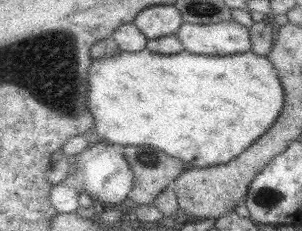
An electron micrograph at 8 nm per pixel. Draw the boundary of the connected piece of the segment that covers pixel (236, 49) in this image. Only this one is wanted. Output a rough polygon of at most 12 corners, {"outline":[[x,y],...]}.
{"outline":[[234,20],[184,22],[177,36],[195,55],[239,55],[252,48]]}

